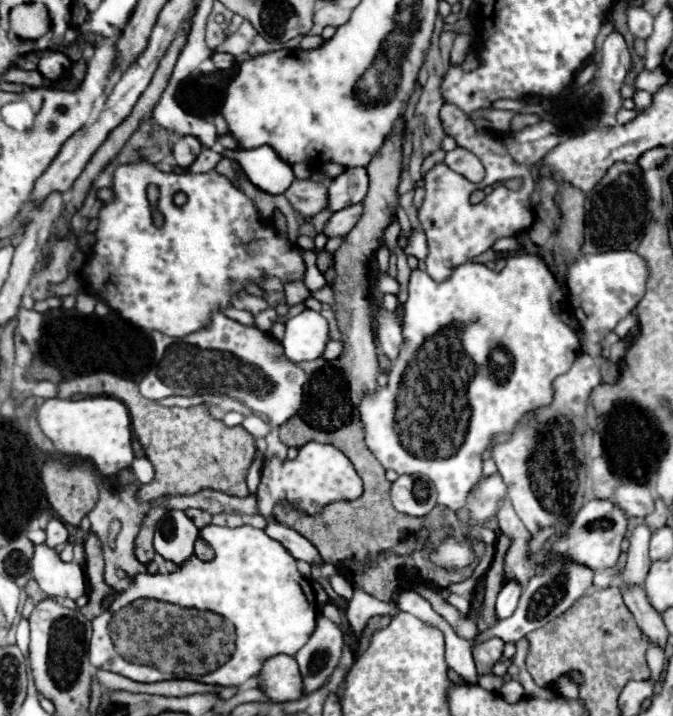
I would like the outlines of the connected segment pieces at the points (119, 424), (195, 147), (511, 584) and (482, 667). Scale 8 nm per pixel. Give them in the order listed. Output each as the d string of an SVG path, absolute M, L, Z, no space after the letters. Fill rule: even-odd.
M92 396L80 400L50 398L38 408L38 426L52 440L58 454L92 462L96 474L104 480L114 480L120 470L134 462L132 426L126 406L110 396Z
M182 136L172 146L174 160L176 160L176 164L180 168L188 168L196 160L200 150L202 150L202 144L200 144L200 140L196 136Z
M506 580L504 588L500 590L498 600L496 600L496 618L498 618L498 620L508 618L508 616L516 610L520 594L522 594L520 582L516 582L516 580Z
M490 638L488 642L482 642L474 648L474 662L478 668L478 674L488 674L490 668L502 658L502 640Z

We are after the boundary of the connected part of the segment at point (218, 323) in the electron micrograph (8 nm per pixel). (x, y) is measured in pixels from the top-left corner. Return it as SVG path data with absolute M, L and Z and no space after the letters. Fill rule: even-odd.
M222 312L212 316L208 328L184 336L170 338L160 332L154 332L154 366L152 366L152 382L140 382L140 394L150 400L160 400L166 396L194 396L194 394L226 394L244 406L248 406L254 414L268 418L272 424L280 426L300 412L304 402L304 384L308 380L306 372L292 360L284 356L282 344L274 342L270 332L262 332L256 326L244 326Z

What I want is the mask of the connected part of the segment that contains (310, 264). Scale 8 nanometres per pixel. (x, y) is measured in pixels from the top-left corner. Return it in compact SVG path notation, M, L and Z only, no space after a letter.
M306 250L304 252L304 262L306 262L306 276L304 276L304 284L310 292L314 290L320 290L326 286L326 278L320 274L320 270L316 268L316 256L314 252Z

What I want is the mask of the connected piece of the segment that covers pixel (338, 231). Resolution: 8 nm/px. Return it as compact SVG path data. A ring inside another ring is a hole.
M360 202L360 204L352 204L352 206L348 206L348 208L342 208L342 210L338 210L338 212L330 218L330 222L328 222L326 228L324 228L324 234L326 234L328 238L346 236L346 234L356 226L356 222L360 220L360 216L362 216L362 202Z

